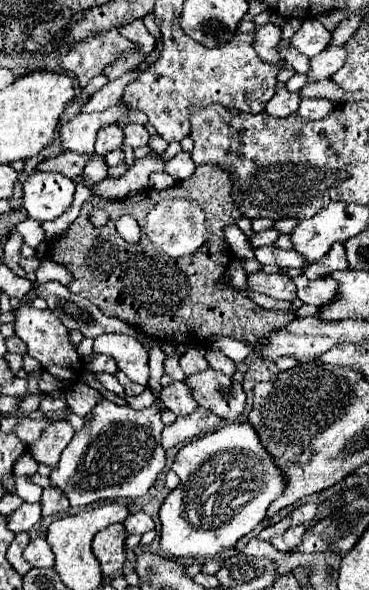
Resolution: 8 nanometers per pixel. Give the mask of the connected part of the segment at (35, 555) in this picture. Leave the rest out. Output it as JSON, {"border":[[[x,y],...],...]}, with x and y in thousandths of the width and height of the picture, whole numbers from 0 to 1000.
{"border":[[[117,908],[89,915],[89,919],[79,919],[68,936],[62,936],[62,942],[84,959],[100,959],[100,963],[138,963],[144,953],[149,953],[138,925],[127,922],[127,915]]]}

